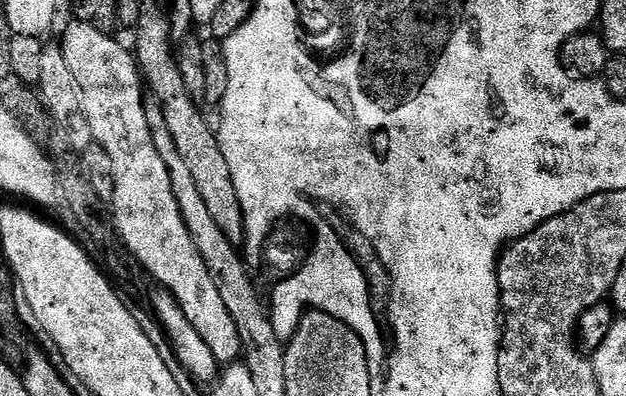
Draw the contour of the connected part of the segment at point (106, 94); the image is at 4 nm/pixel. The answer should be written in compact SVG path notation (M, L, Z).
M77 19L71 22L63 31L60 44L64 51L64 60L68 63L68 71L72 71L72 79L78 85L80 109L86 112L85 124L89 128L90 136L96 144L104 147L104 151L108 151L112 159L113 228L125 252L131 258L134 256L162 284L159 286L177 301L192 327L200 331L200 339L204 339L204 343L212 347L214 358L220 363L237 362L244 353L242 336L232 315L228 313L228 307L224 307L224 299L220 299L220 291L216 291L216 283L212 283L212 275L208 275L204 259L200 259L200 251L196 251L196 243L192 243L192 235L188 235L188 227L180 215L180 203L176 203L176 195L172 195L172 179L168 175L168 167L164 167L164 159L160 159L160 151L156 151L156 143L148 127L144 82L135 54L131 50L129 53L117 41L117 36L96 31L96 27Z

